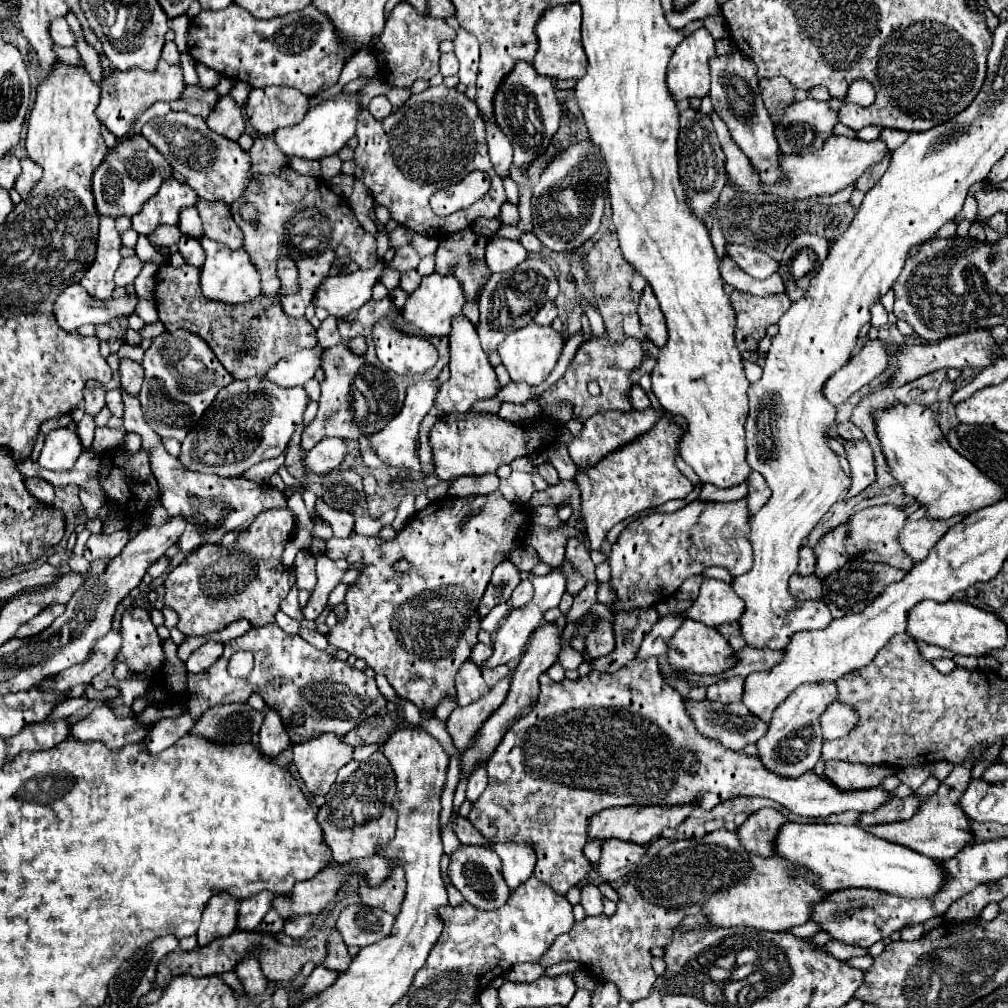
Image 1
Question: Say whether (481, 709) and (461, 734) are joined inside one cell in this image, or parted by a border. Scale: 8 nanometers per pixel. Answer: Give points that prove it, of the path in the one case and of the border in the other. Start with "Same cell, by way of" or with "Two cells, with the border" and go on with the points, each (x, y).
Same cell, by way of (469, 721)

